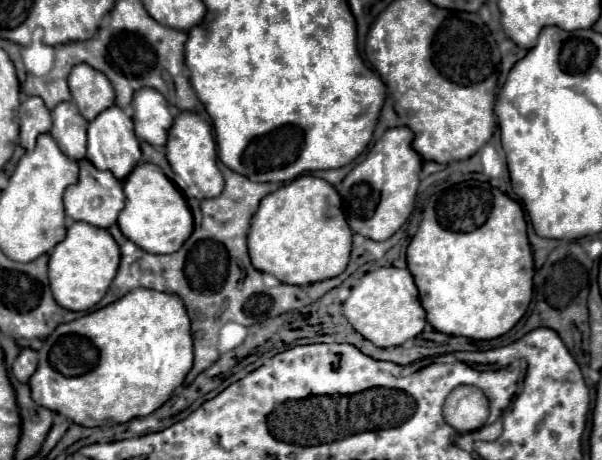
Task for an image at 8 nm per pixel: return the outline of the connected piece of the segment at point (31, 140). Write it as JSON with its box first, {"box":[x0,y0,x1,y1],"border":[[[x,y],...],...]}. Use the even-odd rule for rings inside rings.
{"box":[19,96,51,152],"border":[[[31,96],[25,98],[19,106],[19,120],[21,120],[21,146],[29,152],[35,148],[35,140],[39,134],[49,132],[51,128],[51,112],[43,104],[41,98]]]}

